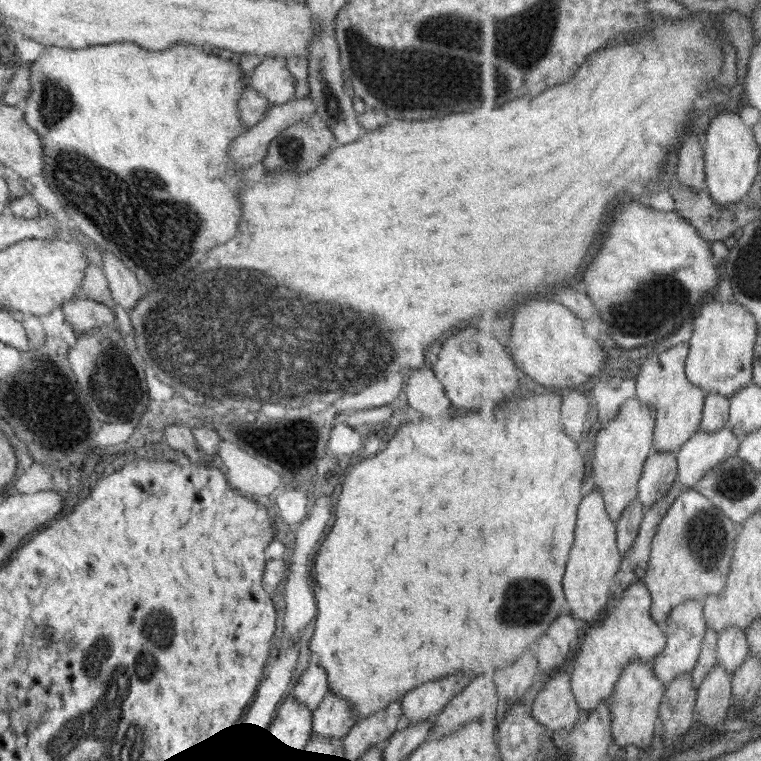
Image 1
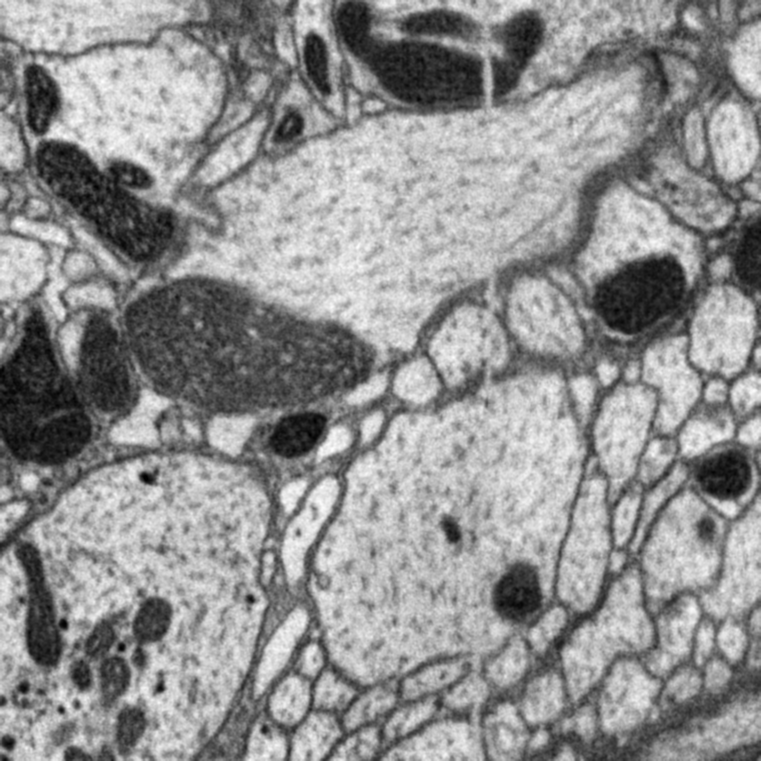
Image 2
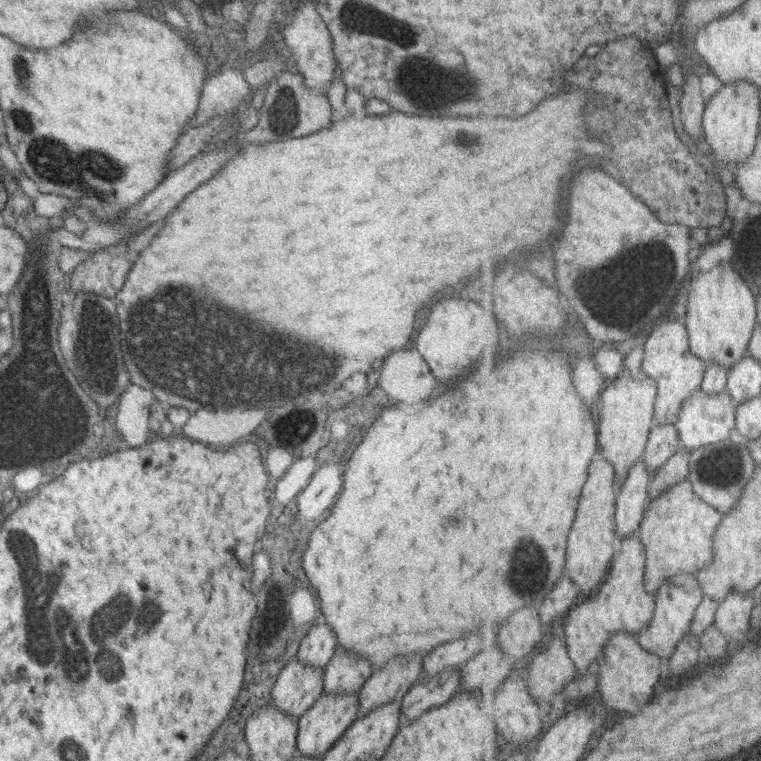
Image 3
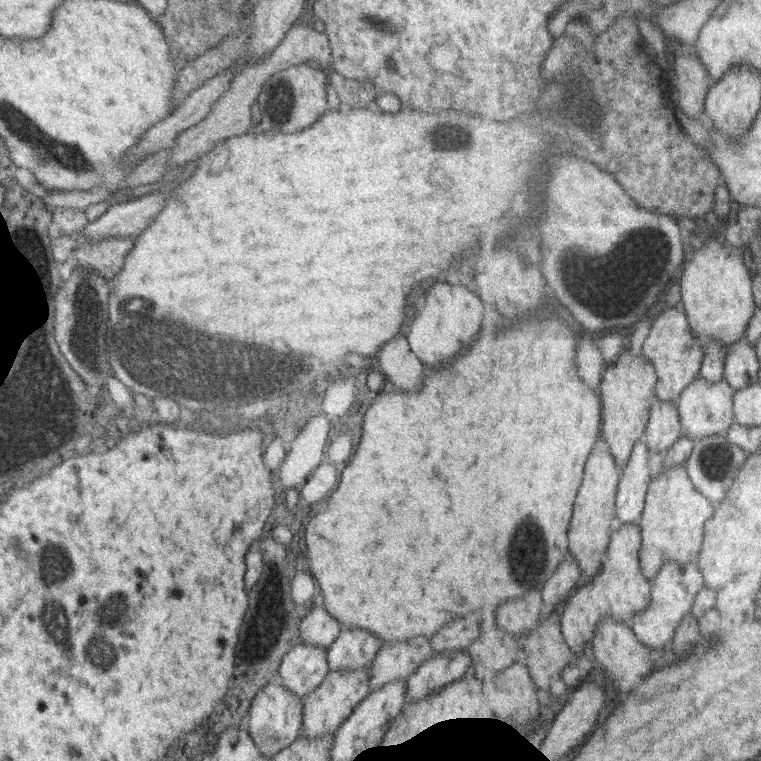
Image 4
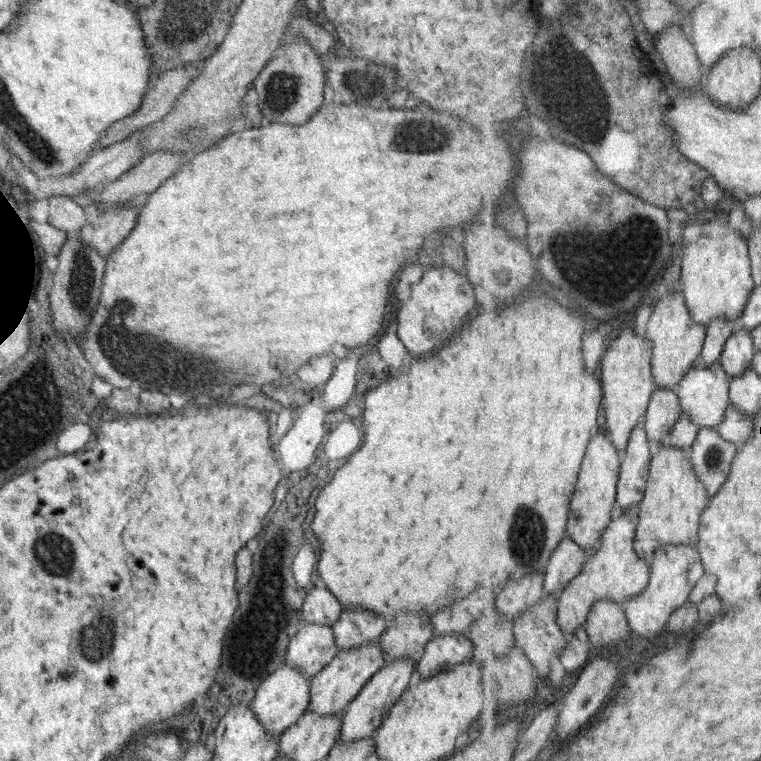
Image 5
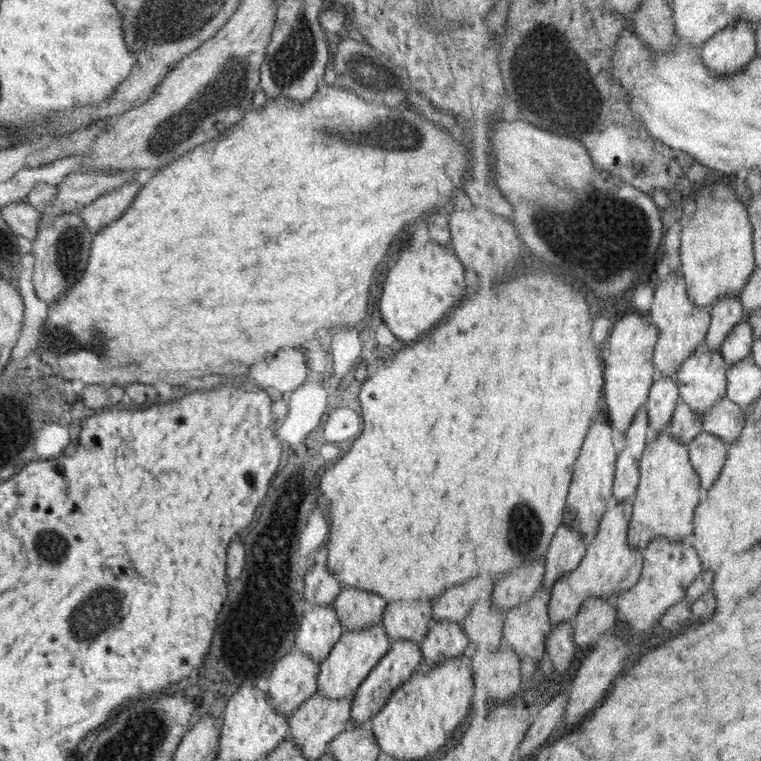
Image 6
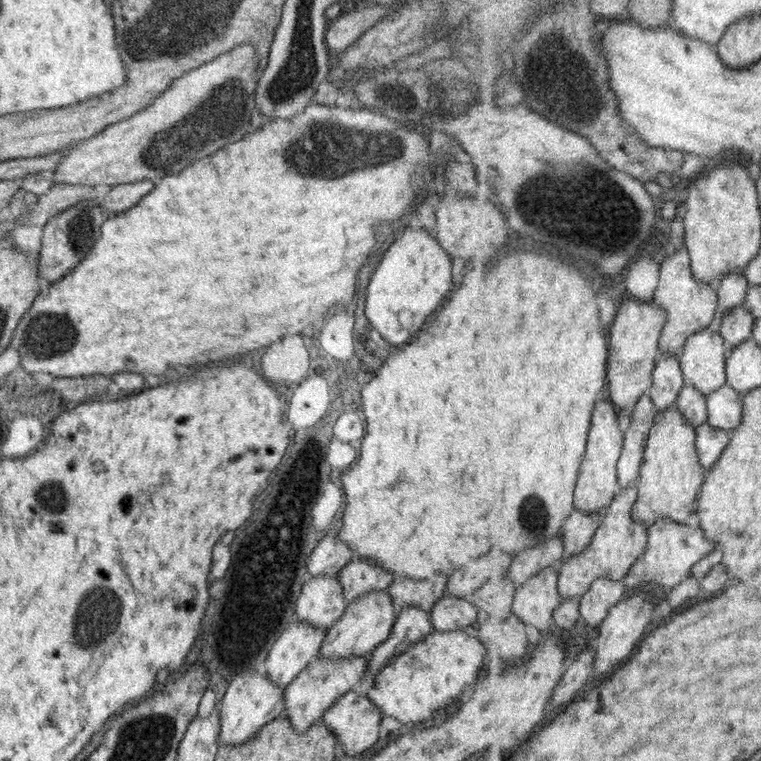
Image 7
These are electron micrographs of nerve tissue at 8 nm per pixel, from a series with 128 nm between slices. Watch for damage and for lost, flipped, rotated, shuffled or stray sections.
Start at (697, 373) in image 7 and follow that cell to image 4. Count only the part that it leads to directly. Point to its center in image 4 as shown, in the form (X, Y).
(708, 407)

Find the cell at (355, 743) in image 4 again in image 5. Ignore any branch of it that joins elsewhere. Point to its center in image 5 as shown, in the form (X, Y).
(365, 713)

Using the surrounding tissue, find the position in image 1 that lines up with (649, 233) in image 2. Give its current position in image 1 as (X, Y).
(645, 236)

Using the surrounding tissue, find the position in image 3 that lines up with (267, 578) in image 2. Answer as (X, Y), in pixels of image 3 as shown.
(266, 584)

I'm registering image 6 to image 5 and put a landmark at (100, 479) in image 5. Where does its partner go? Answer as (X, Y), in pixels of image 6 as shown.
(99, 481)

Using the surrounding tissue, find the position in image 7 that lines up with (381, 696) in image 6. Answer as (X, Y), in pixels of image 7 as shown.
(382, 679)

